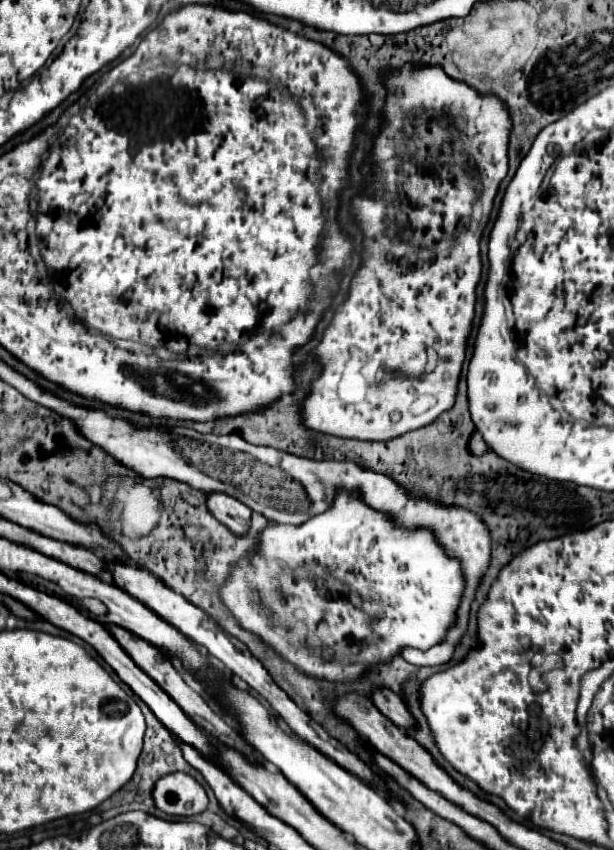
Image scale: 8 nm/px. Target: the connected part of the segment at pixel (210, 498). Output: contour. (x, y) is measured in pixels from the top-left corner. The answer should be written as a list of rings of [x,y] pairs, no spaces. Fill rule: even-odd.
[[[210,493],[206,495],[206,503],[208,503],[208,511],[220,523],[224,523],[232,533],[244,535],[248,531],[252,511],[246,505],[242,505],[242,501],[232,499],[226,493]]]

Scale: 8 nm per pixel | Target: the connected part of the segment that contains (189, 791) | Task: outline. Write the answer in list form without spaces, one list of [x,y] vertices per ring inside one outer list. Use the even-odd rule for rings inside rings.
[[[170,773],[162,777],[152,791],[154,803],[166,815],[192,817],[208,807],[206,791],[186,773]]]

